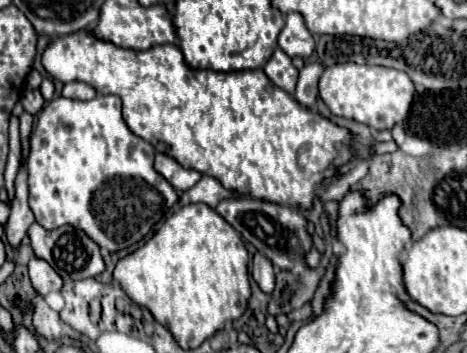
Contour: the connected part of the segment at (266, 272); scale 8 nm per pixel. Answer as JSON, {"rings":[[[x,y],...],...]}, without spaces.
{"rings":[[[256,253],[252,259],[252,277],[256,279],[256,283],[260,285],[260,289],[264,293],[272,293],[276,287],[276,275],[274,275],[274,267],[272,263],[268,263],[268,259],[264,259],[264,255]]]}

